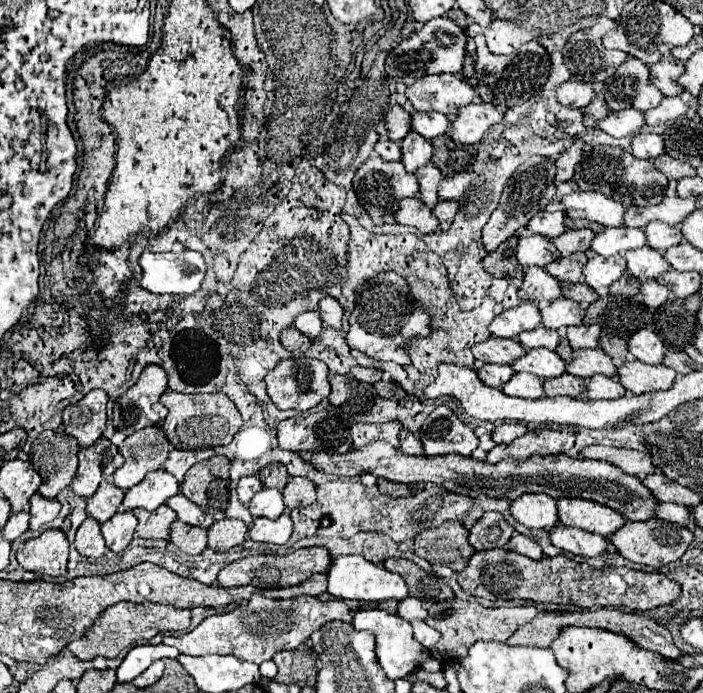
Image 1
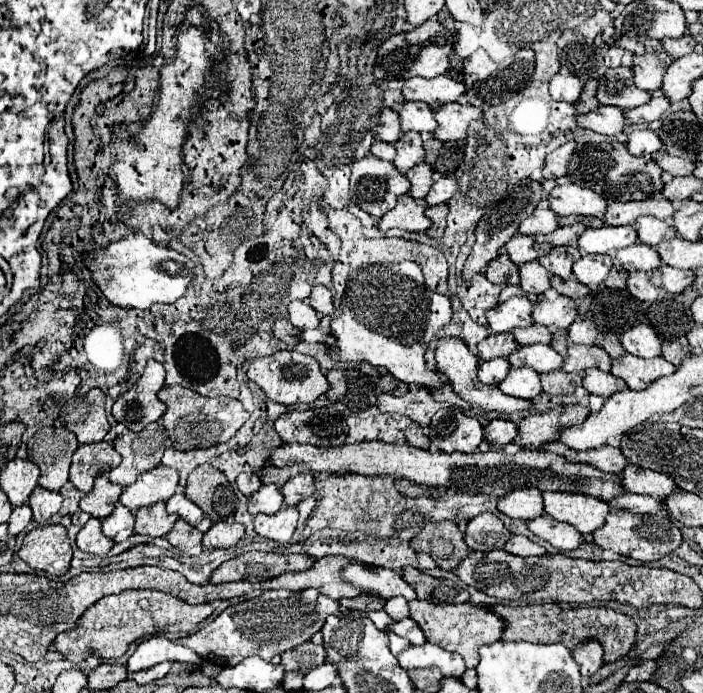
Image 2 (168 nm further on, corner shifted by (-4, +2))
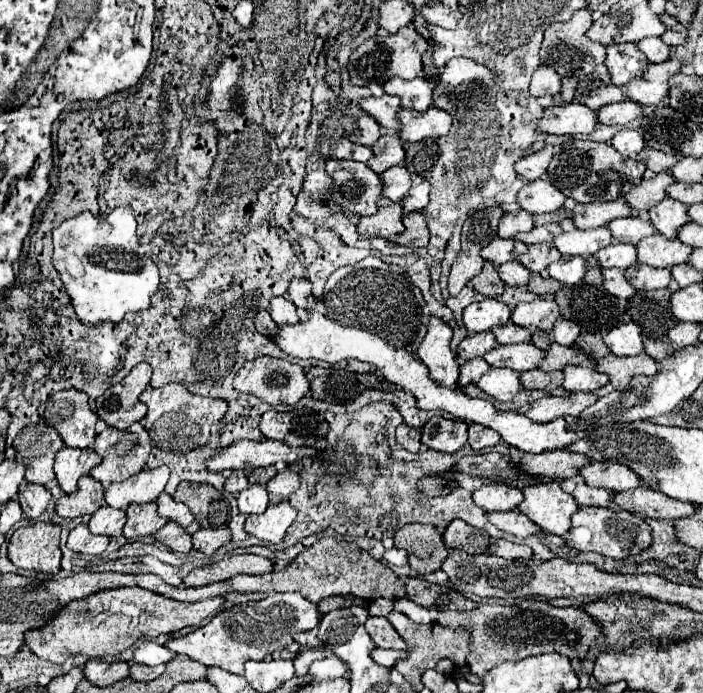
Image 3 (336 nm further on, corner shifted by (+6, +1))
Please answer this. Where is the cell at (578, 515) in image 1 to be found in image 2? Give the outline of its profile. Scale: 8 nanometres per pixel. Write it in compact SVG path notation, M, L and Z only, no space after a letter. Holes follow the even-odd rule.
M542 493L544 511L556 521L574 525L582 535L592 535L594 529L600 529L606 523L610 505L606 501L580 495L580 493Z

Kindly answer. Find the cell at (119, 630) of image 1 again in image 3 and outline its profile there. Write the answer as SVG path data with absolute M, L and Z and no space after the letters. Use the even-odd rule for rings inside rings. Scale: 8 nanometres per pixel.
M110 588L90 594L64 606L46 626L26 632L26 646L38 658L62 664L68 656L84 654L98 658L104 654L118 654L134 646L142 638L156 638L160 634L174 634L186 626L200 626L206 618L216 614L224 598L206 598L200 602L176 602L144 588Z

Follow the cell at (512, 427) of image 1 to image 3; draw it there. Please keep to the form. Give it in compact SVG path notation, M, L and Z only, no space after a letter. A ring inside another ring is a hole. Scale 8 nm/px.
M470 424L468 426L468 444L474 448L474 450L482 450L482 448L488 448L488 446L496 446L500 442L500 434L486 428L486 426L480 426L480 424Z

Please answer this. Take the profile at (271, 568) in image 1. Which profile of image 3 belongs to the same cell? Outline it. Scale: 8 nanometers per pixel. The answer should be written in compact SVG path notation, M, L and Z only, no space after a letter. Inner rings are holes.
M242 554L242 556L230 556L226 560L196 568L182 582L188 588L196 588L196 586L214 584L214 582L234 578L238 574L264 574L264 572L270 572L272 568L274 566L268 558L254 556L254 554Z

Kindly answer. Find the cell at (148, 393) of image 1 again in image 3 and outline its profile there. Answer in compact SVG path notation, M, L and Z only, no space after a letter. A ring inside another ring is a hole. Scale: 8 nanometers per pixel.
M142 362L132 368L132 372L116 386L110 386L98 400L98 416L118 430L126 430L130 424L146 416L146 406L138 400L142 390L148 386L152 376L152 366Z

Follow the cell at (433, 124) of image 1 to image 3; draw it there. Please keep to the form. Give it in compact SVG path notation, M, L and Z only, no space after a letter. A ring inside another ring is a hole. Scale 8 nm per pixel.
M384 94L380 98L362 98L358 102L358 108L362 108L366 114L370 114L388 132L400 130L400 122L396 118L396 112L400 108L400 98L388 96L388 94Z

